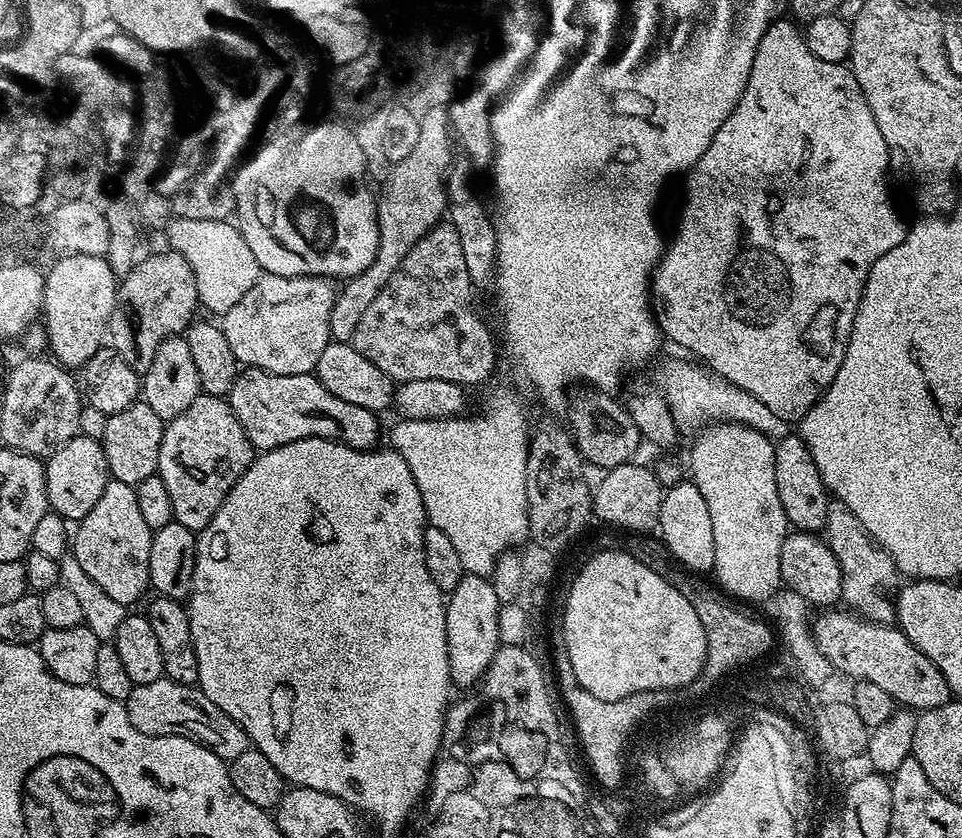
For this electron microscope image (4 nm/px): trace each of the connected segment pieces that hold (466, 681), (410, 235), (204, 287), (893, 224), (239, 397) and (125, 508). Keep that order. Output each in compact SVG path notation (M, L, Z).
M463 575L457 588L447 597L444 605L446 646L455 687L475 689L483 681L494 654L502 646L498 634L498 613L501 607L492 581L486 576Z
M436 102L431 107L421 111L419 117L418 143L414 146L414 151L406 158L402 158L402 162L391 165L390 171L392 171L392 177L385 182L380 196L378 192L378 199L376 200L376 221L380 227L378 254L374 256L374 262L370 262L370 266L366 270L362 270L362 274L347 277L343 281L344 289L341 287L337 291L336 301L330 310L330 330L333 337L352 337L354 330L358 326L358 318L362 318L362 314L366 314L366 306L370 306L370 302L374 302L374 298L378 298L378 294L382 294L382 286L386 286L386 282L390 282L393 274L400 269L402 258L406 258L406 254L410 254L413 246L431 228L436 227L437 224L445 219L448 211L446 178L448 177L448 165L450 163L450 151L448 152L448 140L450 144L448 110L443 103Z
M178 216L168 221L166 235L168 235L167 247L184 255L194 270L200 304L212 312L217 314L228 312L230 306L234 306L234 302L238 302L238 298L242 298L242 294L246 294L246 290L250 290L250 286L254 286L254 282L262 275L260 264L254 258L254 254L250 254L250 246L246 246L246 238L242 238L239 228L228 220L199 220Z
M784 19L773 20L766 34L762 34L742 98L738 98L730 118L718 126L718 134L714 134L706 154L691 165L688 197L684 200L684 213L680 216L676 237L672 244L670 240L654 273L654 292L660 295L660 301L655 301L654 308L658 313L660 329L667 339L669 336L678 347L693 352L688 354L734 386L754 394L758 402L766 402L766 406L770 406L780 420L796 422L820 401L821 394L834 382L846 354L866 278L874 262L878 262L882 254L890 254L890 250L904 240L906 223L896 213L888 197L884 171L890 168L890 153L851 67L847 63L835 64L814 58L814 54L810 54L810 46L806 46L803 31L799 27L796 29L797 25L791 19Z
M245 367L233 382L226 397L228 405L234 410L238 422L242 422L242 430L246 430L246 438L250 438L253 449L268 452L271 448L286 446L302 438L326 438L337 440L351 448L363 452L375 449L380 440L380 420L377 413L366 410L362 406L354 406L350 402L342 402L342 398L334 398L326 386L312 374L286 374L273 376L270 372L263 372L261 368Z
M109 479L94 510L81 518L75 528L70 540L71 555L78 558L78 566L82 566L82 570L86 570L86 574L90 574L90 578L94 578L94 582L114 598L114 602L132 606L144 591L149 591L150 542L154 530L146 526L138 511L133 485Z

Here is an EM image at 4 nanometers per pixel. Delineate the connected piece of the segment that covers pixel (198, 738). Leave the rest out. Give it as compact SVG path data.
M161 678L145 684L133 684L127 700L123 701L130 726L142 730L147 736L181 736L187 740L206 746L218 758L231 762L238 758L250 746L246 730L226 714L218 710L210 698L196 684L183 684L167 678Z

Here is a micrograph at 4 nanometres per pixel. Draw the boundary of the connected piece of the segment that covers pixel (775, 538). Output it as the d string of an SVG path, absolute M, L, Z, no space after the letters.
M717 422L703 429L696 438L692 444L690 480L698 486L698 490L702 490L702 498L706 498L706 506L710 506L710 522L714 526L714 577L729 592L729 597L737 596L732 597L737 601L771 601L782 584L782 542L790 531L788 519L782 510L782 498L778 498L778 486L774 486L776 445L763 432L747 428L745 424L727 422Z

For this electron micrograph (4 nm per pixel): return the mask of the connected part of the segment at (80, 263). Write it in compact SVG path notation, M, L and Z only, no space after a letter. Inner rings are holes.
M69 252L67 254L61 255L59 257L60 261L57 262L56 265L53 266L52 269L47 269L45 278L44 278L44 303L42 305L42 327L46 333L46 344L50 349L52 348L51 355L55 357L57 361L63 367L69 370L80 370L83 369L84 363L88 361L89 358L92 357L95 352L101 348L101 346L105 343L106 337L110 332L110 325L112 322L112 312L116 308L116 293L118 291L118 277L115 273L112 272L111 267L108 265L108 261L105 257L102 256L91 256L90 254L74 254L73 252Z

